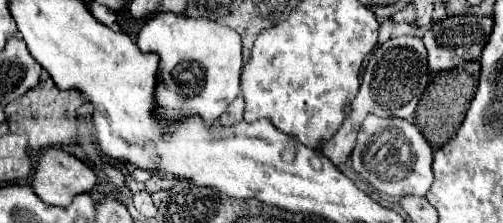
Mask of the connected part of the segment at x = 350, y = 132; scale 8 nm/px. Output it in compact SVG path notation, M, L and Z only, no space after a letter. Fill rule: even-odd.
M401 36L401 38L389 38L381 46L377 46L367 62L363 82L359 88L359 94L355 96L351 104L351 116L343 122L339 132L323 144L321 152L333 162L333 164L343 164L347 156L351 154L355 140L357 140L357 130L361 122L365 120L367 112L373 112L383 118L413 118L415 106L427 88L429 82L429 72L427 72L427 50L421 38L415 36Z

